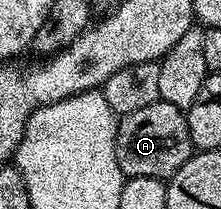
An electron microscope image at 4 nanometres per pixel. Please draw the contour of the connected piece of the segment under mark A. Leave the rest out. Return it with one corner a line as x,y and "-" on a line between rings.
159,98
152,106
143,106
141,110
132,110
132,114
121,117
116,134
116,162
123,177
156,178
167,181
196,149
188,134
188,122
183,109
172,106

